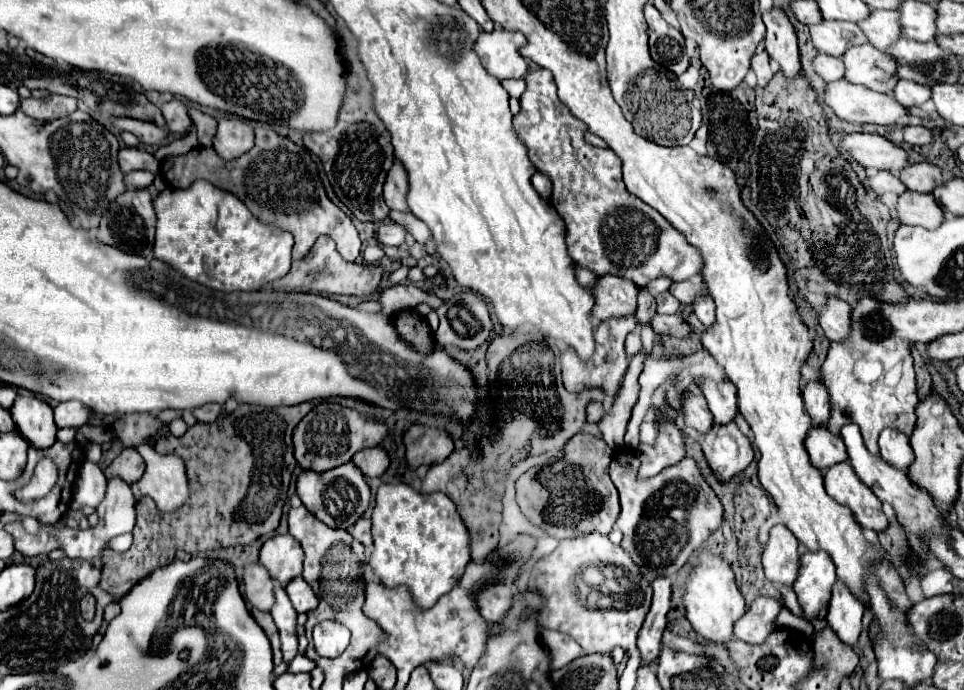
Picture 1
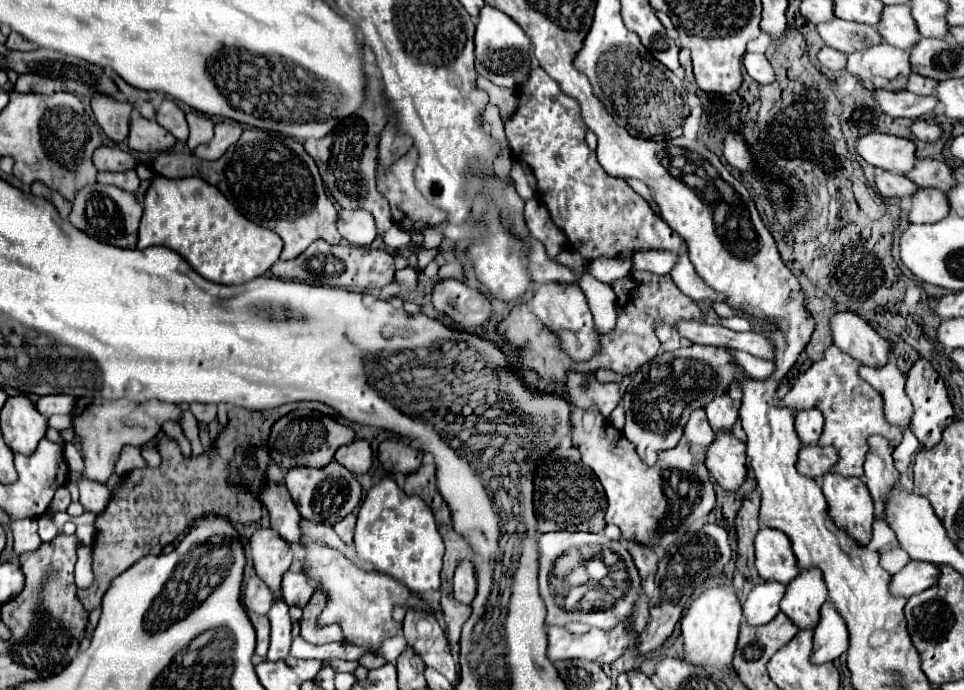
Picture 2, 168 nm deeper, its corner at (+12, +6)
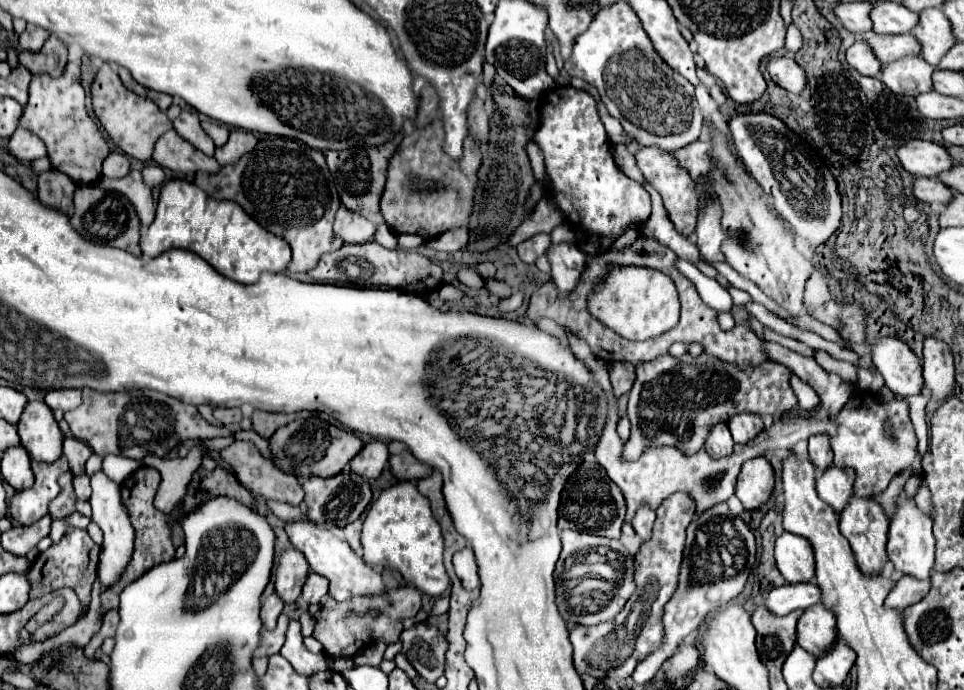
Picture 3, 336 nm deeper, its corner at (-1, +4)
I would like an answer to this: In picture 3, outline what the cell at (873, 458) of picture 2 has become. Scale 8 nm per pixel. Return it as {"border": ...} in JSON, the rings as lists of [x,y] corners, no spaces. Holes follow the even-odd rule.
{"border":[[[905,496],[899,498],[897,510],[889,524],[889,542],[887,542],[889,560],[893,562],[897,572],[903,572],[905,576],[913,576],[917,580],[929,578],[935,560],[935,536],[931,532],[931,526],[933,522],[917,510],[913,500],[907,500]]]}

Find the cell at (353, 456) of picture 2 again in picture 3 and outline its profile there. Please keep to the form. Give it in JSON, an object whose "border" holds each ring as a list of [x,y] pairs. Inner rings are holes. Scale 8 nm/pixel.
{"border":[[[385,442],[365,444],[363,450],[349,462],[351,470],[363,478],[379,478],[389,460],[389,450]]]}

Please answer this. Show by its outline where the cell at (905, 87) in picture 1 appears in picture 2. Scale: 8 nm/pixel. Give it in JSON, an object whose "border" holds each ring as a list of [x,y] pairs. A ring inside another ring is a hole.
{"border":[[[912,74],[906,82],[906,90],[914,92],[914,94],[920,94],[920,96],[928,96],[934,92],[934,86],[936,82],[930,80],[930,78],[924,78],[924,76],[918,76],[918,74]]]}

